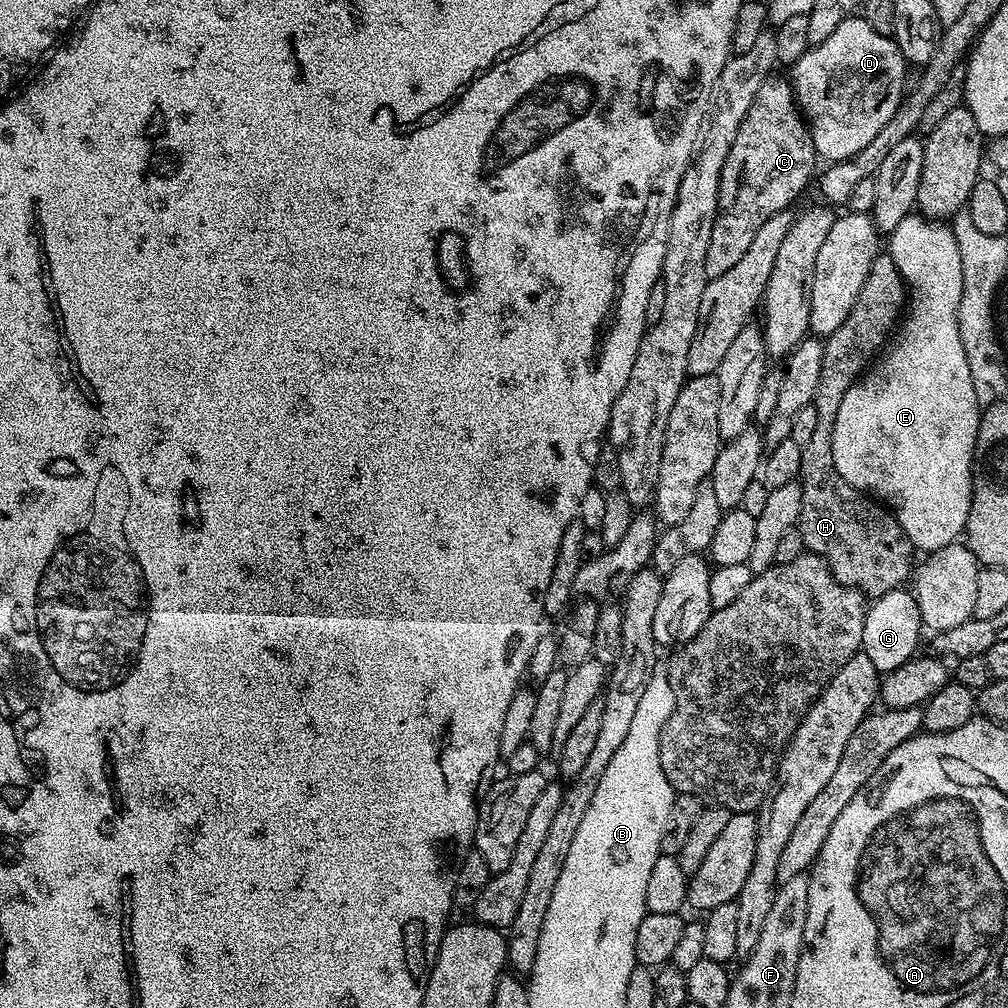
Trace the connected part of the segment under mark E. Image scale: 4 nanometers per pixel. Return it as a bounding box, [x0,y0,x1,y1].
[832,214,982,554]

